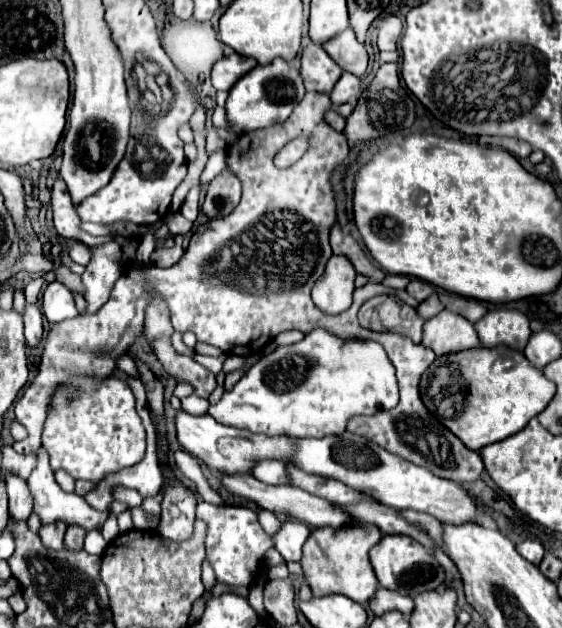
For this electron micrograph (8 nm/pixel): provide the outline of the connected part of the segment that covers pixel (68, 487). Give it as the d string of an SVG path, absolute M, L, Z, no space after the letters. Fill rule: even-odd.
M57 470L57 472L55 472L55 478L57 478L57 484L59 484L65 492L73 492L73 490L75 490L75 480L73 480L67 472Z

